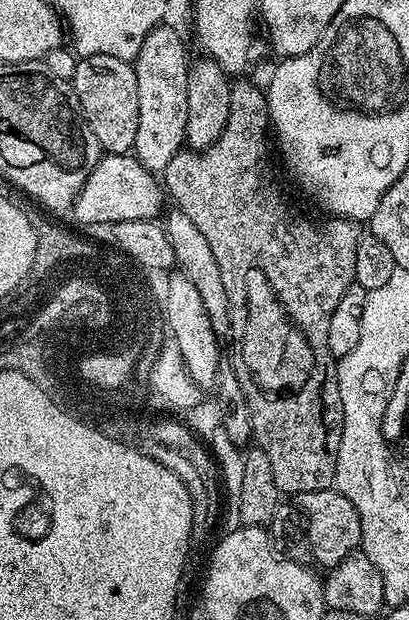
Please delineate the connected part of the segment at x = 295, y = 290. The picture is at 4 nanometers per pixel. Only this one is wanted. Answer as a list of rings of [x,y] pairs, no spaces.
[[[233,82],[231,88],[230,115],[226,117],[226,129],[222,129],[218,141],[204,151],[181,149],[165,165],[162,183],[167,198],[171,202],[173,199],[179,211],[194,221],[214,255],[232,259],[232,263],[240,263],[245,270],[260,267],[260,271],[268,271],[268,275],[272,275],[272,299],[284,295],[284,307],[276,307],[276,311],[252,311],[252,323],[242,323],[244,336],[240,339],[238,359],[248,359],[248,367],[252,367],[252,375],[256,375],[256,383],[244,392],[255,446],[261,447],[270,460],[278,491],[295,497],[300,493],[326,490],[336,482],[344,414],[338,393],[337,360],[328,348],[326,332],[330,329],[334,305],[338,305],[342,293],[346,293],[355,280],[355,253],[362,231],[351,219],[328,217],[325,223],[315,223],[292,212],[291,205],[284,203],[279,185],[267,175],[270,124],[265,92],[252,83]]]

